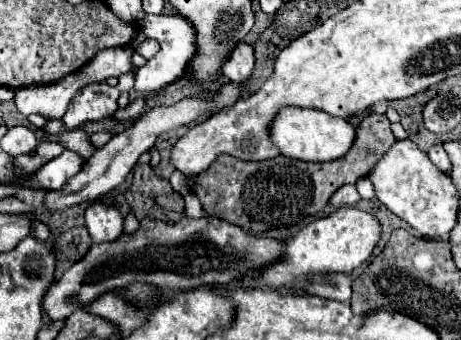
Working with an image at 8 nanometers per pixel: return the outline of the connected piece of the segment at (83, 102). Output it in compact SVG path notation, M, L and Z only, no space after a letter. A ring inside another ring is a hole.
M119 77L115 87L107 83L85 85L71 101L65 113L65 127L73 129L85 121L97 121L111 115L117 109L117 99L125 89L131 89L133 77Z

